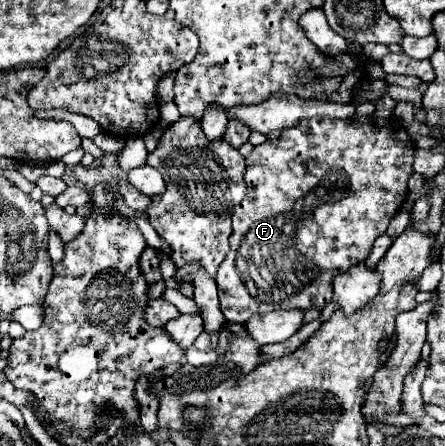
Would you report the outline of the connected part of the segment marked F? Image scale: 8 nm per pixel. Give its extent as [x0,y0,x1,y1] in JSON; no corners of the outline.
[216,117,414,323]

